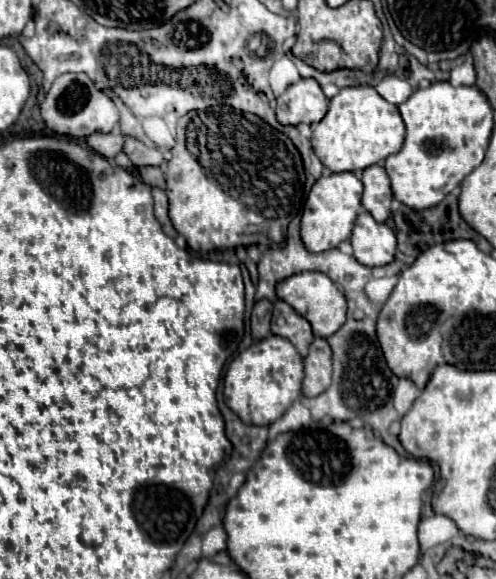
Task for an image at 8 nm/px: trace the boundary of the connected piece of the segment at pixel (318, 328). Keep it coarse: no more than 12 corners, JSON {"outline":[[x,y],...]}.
{"outline":[[322,272],[278,284],[280,300],[306,316],[314,334],[346,322],[346,298]]}

